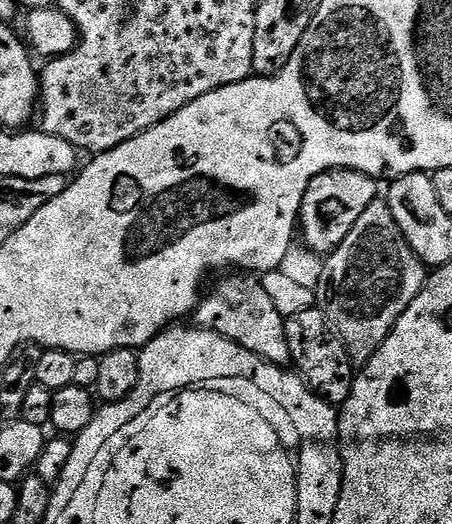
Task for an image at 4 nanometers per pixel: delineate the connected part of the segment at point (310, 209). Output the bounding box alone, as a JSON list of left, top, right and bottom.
[299,169,378,255]

